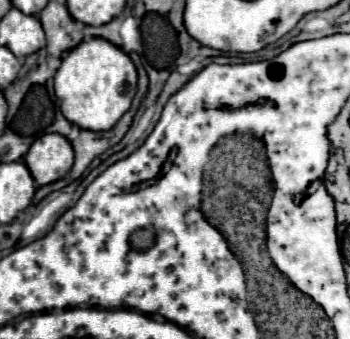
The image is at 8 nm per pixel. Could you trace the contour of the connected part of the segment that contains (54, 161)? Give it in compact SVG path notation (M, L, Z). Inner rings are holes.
M42 135L36 143L32 143L24 161L36 183L48 185L62 179L70 171L74 153L70 141L62 135Z

